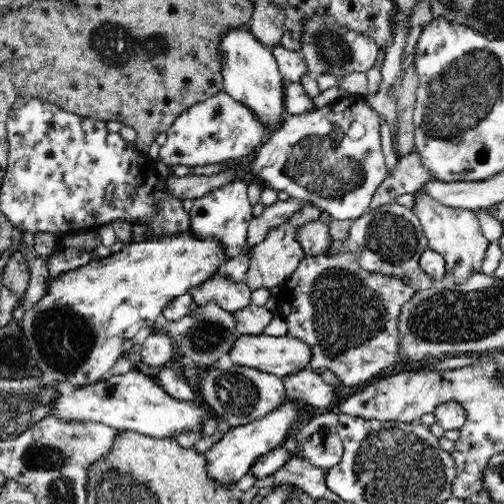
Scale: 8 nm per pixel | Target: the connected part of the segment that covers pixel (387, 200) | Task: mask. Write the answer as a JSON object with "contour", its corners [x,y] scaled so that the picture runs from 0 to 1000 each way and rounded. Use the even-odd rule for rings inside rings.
{"contour":[[[821,298],[796,312],[770,353],[750,369],[730,417],[776,405],[794,387],[825,383],[853,357],[865,357],[865,351],[841,333],[837,315]]]}

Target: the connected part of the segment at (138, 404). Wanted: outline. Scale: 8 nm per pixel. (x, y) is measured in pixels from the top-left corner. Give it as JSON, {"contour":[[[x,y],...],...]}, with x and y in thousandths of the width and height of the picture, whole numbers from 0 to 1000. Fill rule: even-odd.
{"contour":[[[274,730],[242,744],[226,744],[202,758],[187,758],[187,764],[147,770],[139,786],[123,782],[99,806],[107,825],[127,835],[155,831],[155,835],[187,835],[226,847],[236,855],[282,859],[302,869],[349,869],[361,857],[397,857],[405,849],[405,837],[425,827],[403,798],[367,798],[361,792],[343,790],[325,774],[302,744]]]}

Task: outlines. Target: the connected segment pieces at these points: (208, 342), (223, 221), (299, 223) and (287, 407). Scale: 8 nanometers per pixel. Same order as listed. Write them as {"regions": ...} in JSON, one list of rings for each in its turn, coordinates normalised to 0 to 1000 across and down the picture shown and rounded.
{"regions":[[[[433,601],[385,607],[383,617],[365,631],[349,639],[329,637],[325,643],[313,643],[308,655],[327,659],[339,671],[345,696],[355,700],[357,710],[369,710],[397,730],[421,728],[425,718],[448,706],[478,665],[468,653],[464,625],[437,609]]],[[[480,355],[448,363],[444,369],[419,379],[403,393],[383,401],[377,431],[377,454],[393,472],[433,472],[444,482],[450,514],[476,508],[484,500],[492,476],[492,446],[506,425],[490,389],[492,365]]],[[[607,403],[593,419],[583,423],[569,438],[546,448],[532,462],[532,468],[504,488],[498,504],[496,530],[488,542],[486,562],[500,575],[516,575],[516,571],[544,571],[544,567],[560,569],[563,560],[587,540],[595,520],[605,512],[599,486],[591,486],[587,478],[587,460],[591,452],[599,452],[611,440],[635,437],[635,425],[641,417],[627,407]]],[[[585,794],[556,802],[532,821],[484,845],[458,847],[444,865],[427,879],[405,903],[411,925],[411,948],[435,956],[438,964],[464,966],[464,960],[496,937],[496,929],[520,903],[534,899],[563,881],[567,865],[579,859],[579,845],[587,841],[601,810],[581,802]]]]}

